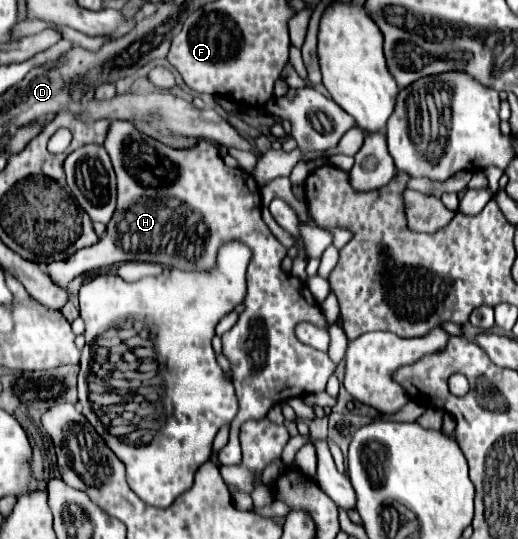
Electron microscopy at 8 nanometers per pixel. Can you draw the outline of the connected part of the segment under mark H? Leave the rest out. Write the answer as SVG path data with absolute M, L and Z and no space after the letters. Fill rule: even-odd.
M112 120L112 128L108 130L108 138L104 142L106 152L112 158L114 172L118 176L118 206L114 212L114 218L108 222L106 234L100 238L98 244L90 248L76 250L68 260L52 262L44 268L44 272L58 284L60 288L66 288L70 280L100 270L112 264L130 262L130 260L144 260L144 262L156 262L168 268L178 270L190 270L190 272L204 272L212 270L216 266L216 254L222 244L240 240L242 244L248 244L252 250L252 260L248 264L246 272L247 292L244 298L244 312L240 314L238 322L230 332L222 336L224 356L232 362L232 382L236 388L236 396L240 400L240 412L234 418L230 426L230 440L220 452L222 464L238 464L240 454L240 442L238 432L240 426L248 420L264 420L268 410L274 404L280 404L282 400L304 396L304 394L316 394L324 392L328 378L336 370L336 362L330 360L330 356L322 350L316 350L308 344L302 344L296 338L296 324L310 322L320 328L328 328L326 316L320 308L320 304L310 294L308 286L284 272L280 268L280 262L286 256L286 248L274 238L274 234L264 224L260 210L262 210L262 196L260 188L252 174L240 170L240 168L228 168L224 166L216 146L212 146L206 140L200 140L200 144L192 150L174 150L170 146L164 146L148 136L140 136L140 132L130 122Z

